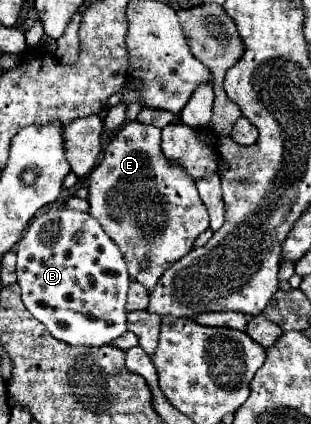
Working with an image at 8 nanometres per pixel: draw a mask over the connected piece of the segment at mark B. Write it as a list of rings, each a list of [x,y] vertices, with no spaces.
[[[50,208],[44,214],[38,214],[20,242],[16,244],[16,274],[22,288],[22,302],[28,312],[40,320],[48,332],[72,346],[106,346],[112,344],[118,336],[126,332],[126,294],[130,276],[126,272],[126,262],[112,242],[112,238],[102,230],[100,222],[88,212],[68,210],[68,208]]]

